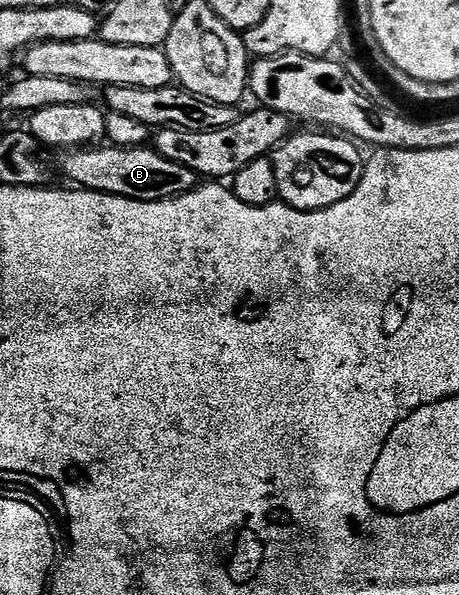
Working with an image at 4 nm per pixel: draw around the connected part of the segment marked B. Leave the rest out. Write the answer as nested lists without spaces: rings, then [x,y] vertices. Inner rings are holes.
[[[108,143],[103,147],[73,149],[61,157],[64,158],[60,161],[60,169],[73,181],[69,181],[73,186],[135,201],[169,201],[171,197],[186,195],[198,184],[198,175],[190,171],[190,167],[166,159],[152,147],[123,149]]]

